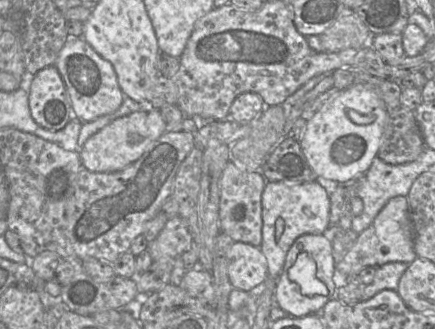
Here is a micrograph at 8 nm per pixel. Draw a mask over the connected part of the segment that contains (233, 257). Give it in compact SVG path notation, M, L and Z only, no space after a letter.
M231 242L225 258L228 278L234 289L250 292L268 280L267 261L261 248Z

